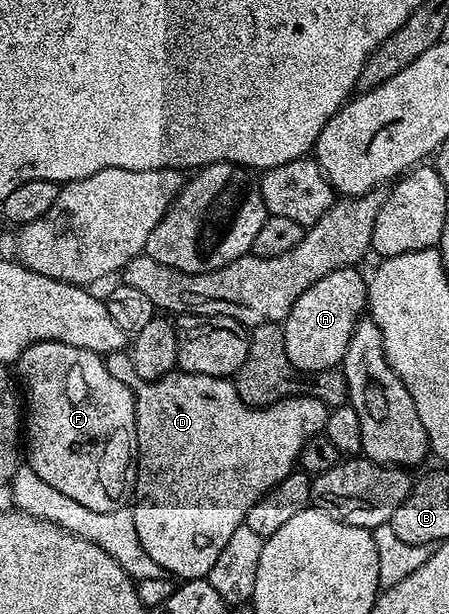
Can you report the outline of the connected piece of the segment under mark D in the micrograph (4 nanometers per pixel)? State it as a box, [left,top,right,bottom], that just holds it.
[132,373,330,580]

